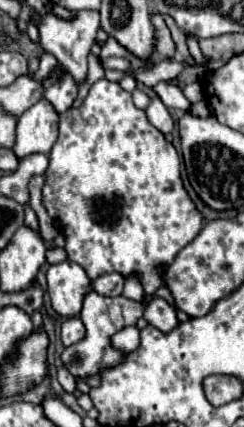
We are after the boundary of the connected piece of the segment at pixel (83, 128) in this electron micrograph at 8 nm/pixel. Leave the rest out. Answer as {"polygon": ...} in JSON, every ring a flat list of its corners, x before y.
{"polygon":[[100,79,90,87,88,97,78,109,68,109,60,115,58,131,58,139,50,151,42,203,48,215,64,227,68,259,84,267,92,281,104,273,124,273,122,267,138,267,146,295,142,305,146,307,154,299,158,287,164,285,156,267,170,265,178,251,188,245,204,225,192,199,184,191,178,153,148,121,146,113,136,109,132,95,118,83,106,79]]}

